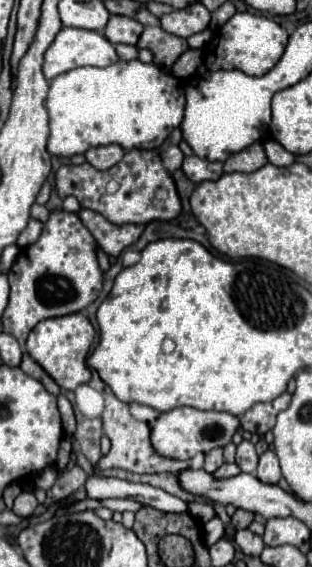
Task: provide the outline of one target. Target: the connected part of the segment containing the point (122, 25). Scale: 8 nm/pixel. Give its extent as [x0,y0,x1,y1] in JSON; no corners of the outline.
[105,17,143,45]

